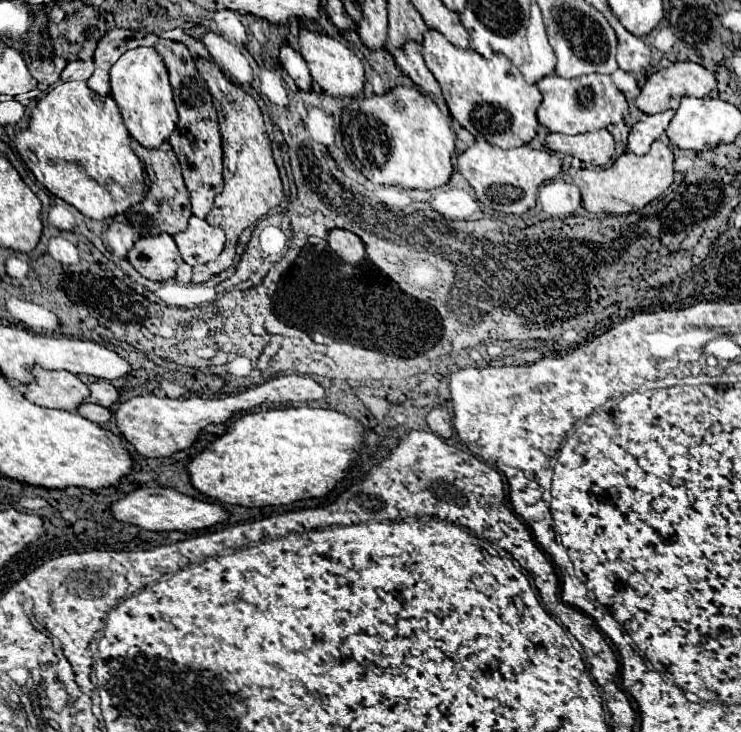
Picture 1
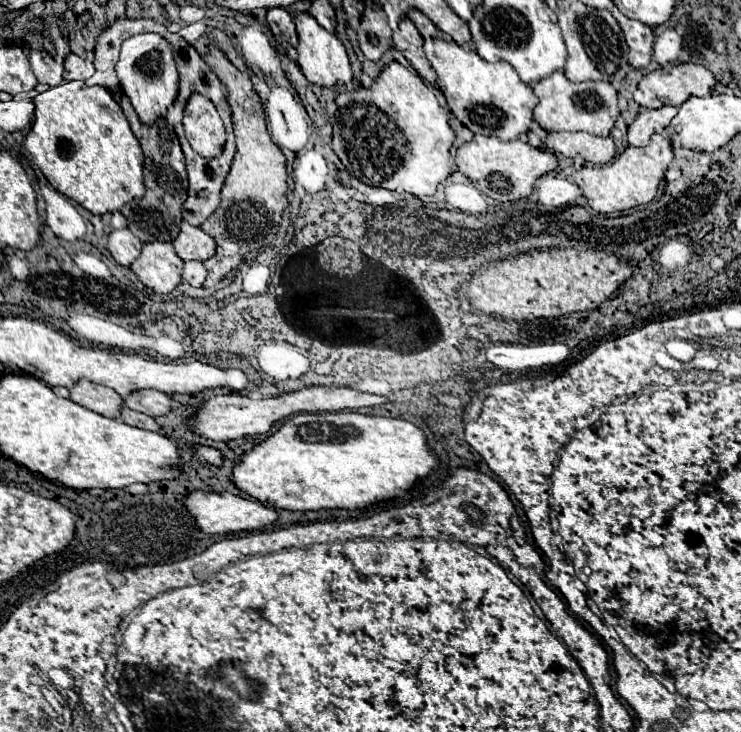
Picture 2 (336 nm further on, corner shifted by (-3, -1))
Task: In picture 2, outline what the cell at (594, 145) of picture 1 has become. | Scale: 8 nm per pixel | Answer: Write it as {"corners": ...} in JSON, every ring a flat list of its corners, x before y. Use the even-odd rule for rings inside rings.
{"corners":[[549,132,545,148,571,158,581,154,593,164,607,164,615,158,615,144,609,136,593,136,585,132]]}

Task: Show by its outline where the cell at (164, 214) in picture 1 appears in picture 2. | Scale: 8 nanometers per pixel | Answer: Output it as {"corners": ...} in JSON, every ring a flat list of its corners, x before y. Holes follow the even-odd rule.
{"corners":[[123,96,121,98,121,108,131,124,133,134,137,136,141,148,143,148,143,172,145,172,145,186,147,192,141,200,129,202,121,212,127,218,127,228,135,232,143,242,153,242,153,240,163,240,163,242,173,242,175,236,179,234,181,228,181,206,187,200,187,172,185,172,185,156,179,146,177,134,171,128,171,124,165,118,159,118,153,126,143,124,131,102]]}

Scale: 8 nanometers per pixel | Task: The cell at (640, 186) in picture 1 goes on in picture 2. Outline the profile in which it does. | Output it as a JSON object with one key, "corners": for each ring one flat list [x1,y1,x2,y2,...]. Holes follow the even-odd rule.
{"corners":[[653,134,651,142,645,148,627,146,625,152,609,164,583,166,581,170,573,174,573,182,581,188,583,196,587,198,589,206,595,212,601,212,601,214,621,212,621,210,629,210,641,204,649,204,655,198,659,182,665,178,665,172,671,160,673,160,671,140,661,134]]}

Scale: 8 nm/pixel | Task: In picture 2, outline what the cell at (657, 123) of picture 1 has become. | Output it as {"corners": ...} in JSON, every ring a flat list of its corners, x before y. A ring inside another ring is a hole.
{"corners":[[663,106,657,110,641,110,633,124,627,128,631,146,647,146,653,134,665,134,671,118,677,114,675,106]]}

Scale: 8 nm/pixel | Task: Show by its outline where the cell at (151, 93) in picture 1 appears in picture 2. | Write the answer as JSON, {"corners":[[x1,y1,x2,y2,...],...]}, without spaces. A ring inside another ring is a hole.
{"corners":[[137,34,127,38,121,46,121,56,115,72,125,96,131,100,139,120,145,124,155,124,159,118,163,118,177,98,177,66,169,42,159,34]]}

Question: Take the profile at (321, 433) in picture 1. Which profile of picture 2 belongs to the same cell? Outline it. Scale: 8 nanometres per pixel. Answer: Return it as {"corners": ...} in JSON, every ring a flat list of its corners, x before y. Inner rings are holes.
{"corners":[[301,412,283,420,277,432,253,446,235,462,231,482,249,498,271,508,285,510,321,510,321,508,365,508,385,498,397,498,409,490,415,480,427,476,437,466,435,454,427,448,425,434,407,420,367,416,359,412]]}

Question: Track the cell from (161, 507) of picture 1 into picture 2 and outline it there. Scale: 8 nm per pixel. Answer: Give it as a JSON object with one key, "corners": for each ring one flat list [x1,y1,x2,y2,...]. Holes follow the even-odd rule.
{"corners":[[193,490,183,500,185,510,197,520,199,530,205,534,229,534,229,532,251,532,259,530,263,526,269,526,277,520,277,512,257,500,241,498,233,494,217,494,217,492,201,492]]}

